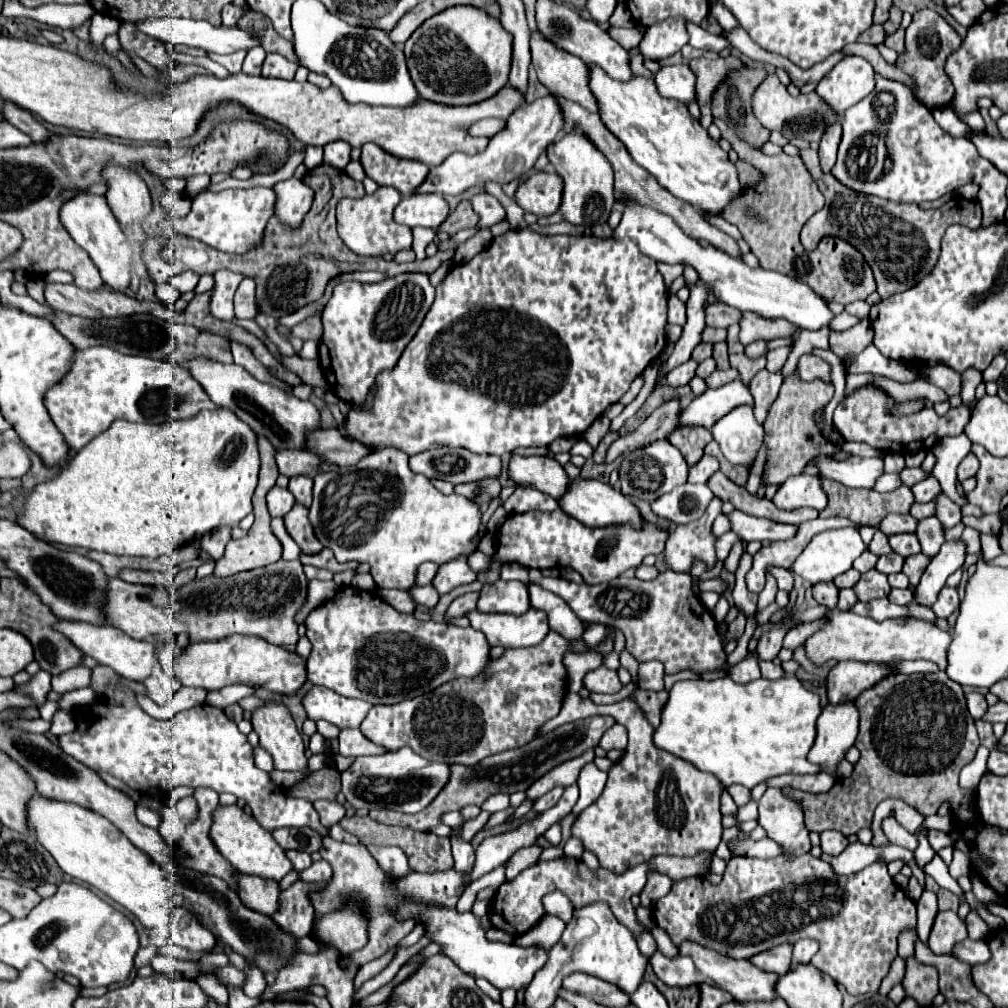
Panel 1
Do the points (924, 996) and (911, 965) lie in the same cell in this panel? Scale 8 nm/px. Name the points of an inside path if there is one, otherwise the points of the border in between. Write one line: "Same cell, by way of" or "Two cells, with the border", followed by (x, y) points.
Same cell, by way of (915, 991)

